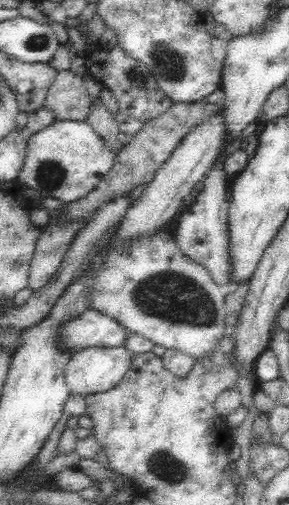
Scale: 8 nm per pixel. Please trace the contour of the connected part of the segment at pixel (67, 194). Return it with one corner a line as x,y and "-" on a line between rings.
57,120
29,136
26,162
18,182
34,188
43,197
70,203
84,198
100,184
114,168
116,154
85,120

